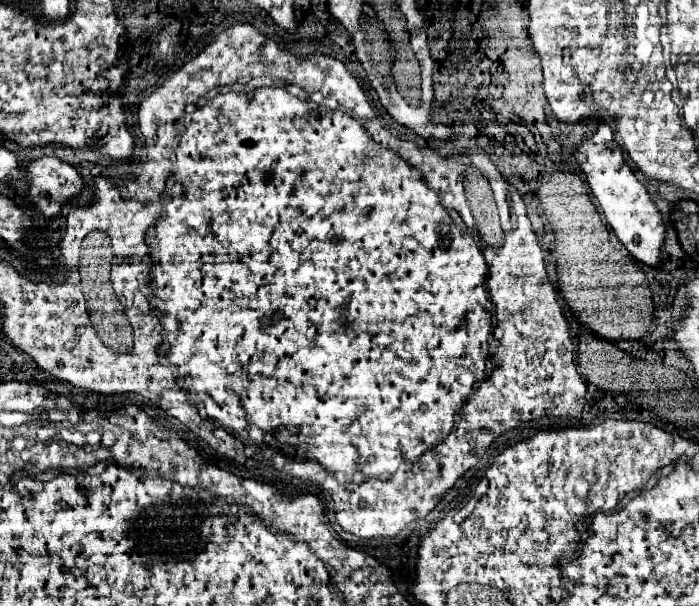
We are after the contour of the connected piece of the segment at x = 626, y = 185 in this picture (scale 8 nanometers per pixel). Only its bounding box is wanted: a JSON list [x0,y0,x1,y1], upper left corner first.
[574,122,666,268]

